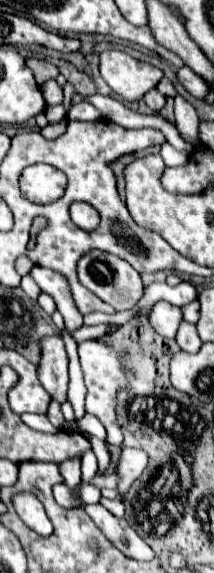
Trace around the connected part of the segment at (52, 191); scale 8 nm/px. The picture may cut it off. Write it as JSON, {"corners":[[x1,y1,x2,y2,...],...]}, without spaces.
{"corners":[[50,164,28,166,20,176,22,194,34,204,56,202,66,188,66,176]]}

